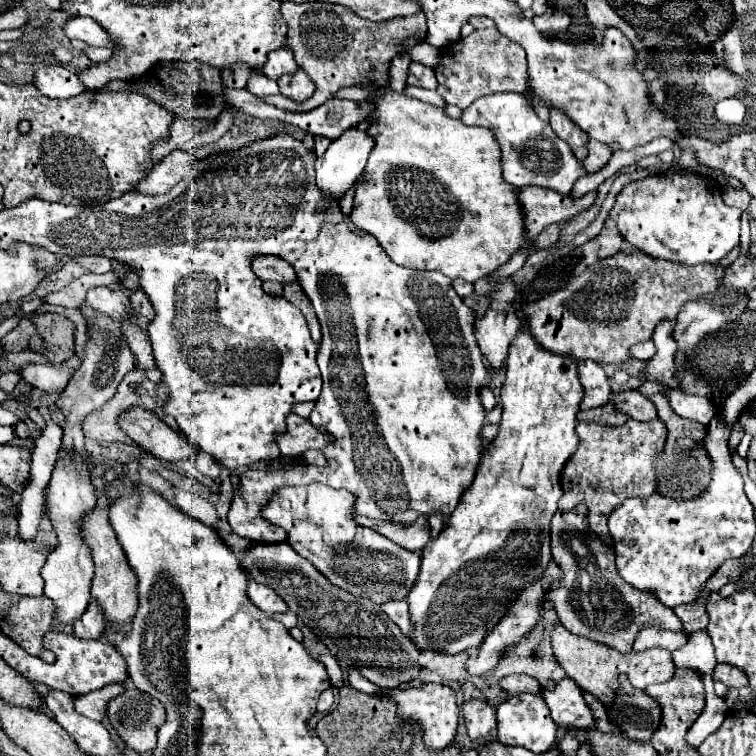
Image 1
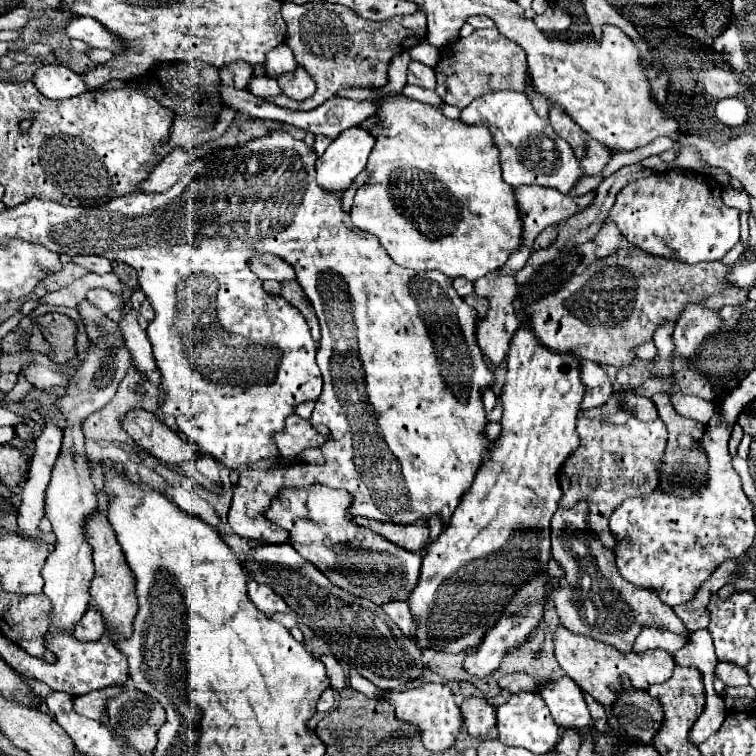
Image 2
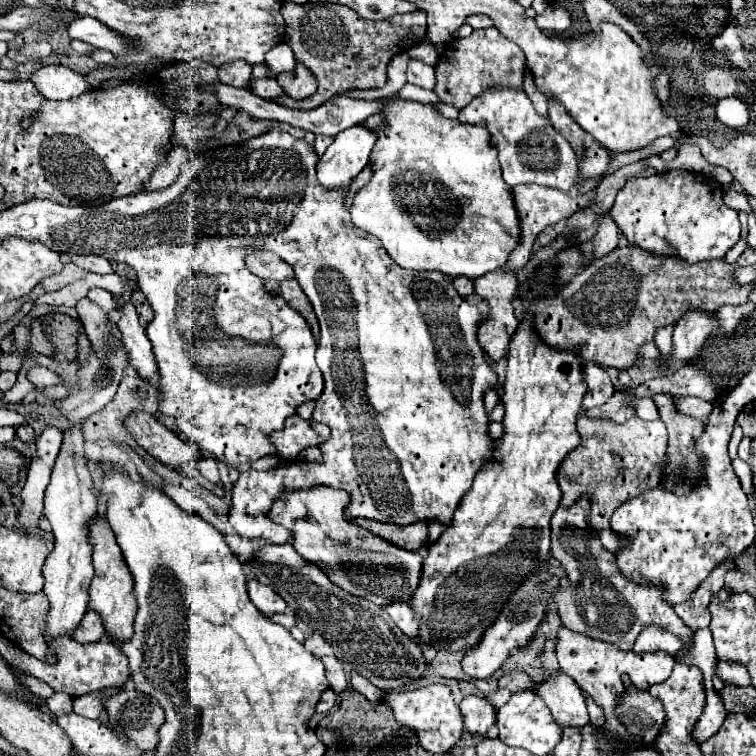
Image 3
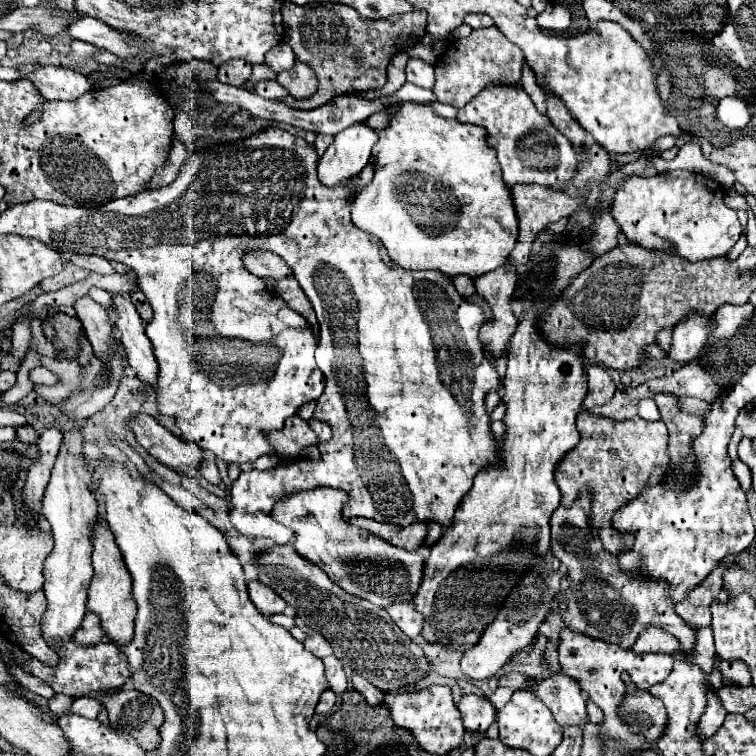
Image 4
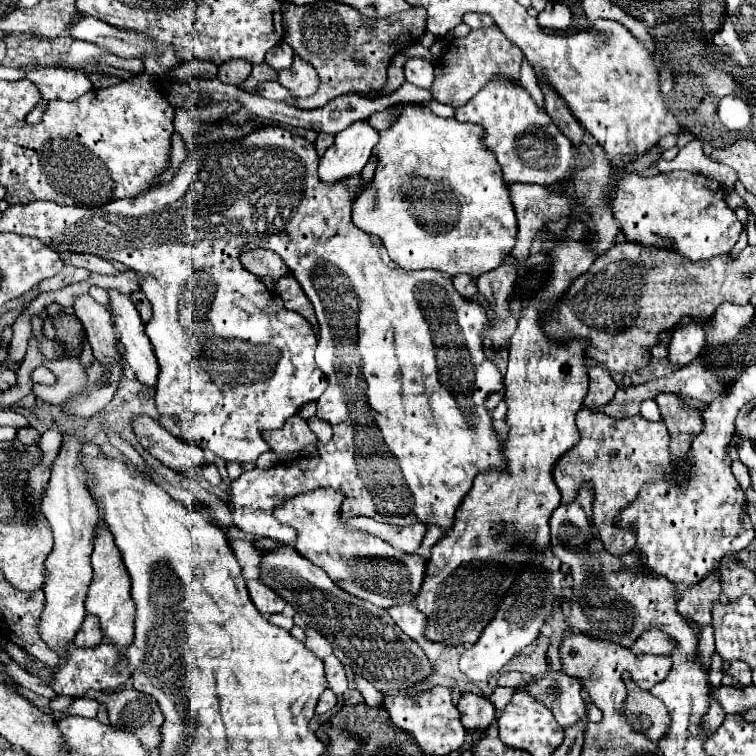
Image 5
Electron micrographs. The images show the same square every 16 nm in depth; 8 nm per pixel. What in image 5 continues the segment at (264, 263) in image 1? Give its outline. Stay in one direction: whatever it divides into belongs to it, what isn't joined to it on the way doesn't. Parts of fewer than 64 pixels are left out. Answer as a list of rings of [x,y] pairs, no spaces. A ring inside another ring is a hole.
[[[248,250],[242,254],[242,264],[246,270],[250,270],[256,276],[270,276],[274,280],[280,280],[282,276],[290,274],[290,268],[270,250]]]

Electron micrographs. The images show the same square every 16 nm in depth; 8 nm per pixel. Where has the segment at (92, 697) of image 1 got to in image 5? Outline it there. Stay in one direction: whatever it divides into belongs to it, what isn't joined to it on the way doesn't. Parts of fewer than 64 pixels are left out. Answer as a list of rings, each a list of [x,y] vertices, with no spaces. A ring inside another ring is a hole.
[[[76,698],[72,702],[72,706],[68,708],[68,714],[76,714],[76,716],[84,716],[84,718],[96,718],[98,714],[98,700],[92,698]]]

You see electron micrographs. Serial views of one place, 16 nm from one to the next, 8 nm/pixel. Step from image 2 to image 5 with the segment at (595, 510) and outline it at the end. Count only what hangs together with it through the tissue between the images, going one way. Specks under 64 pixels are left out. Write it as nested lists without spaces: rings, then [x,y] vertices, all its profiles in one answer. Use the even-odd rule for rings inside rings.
[[[582,408],[576,415],[576,426],[580,432],[580,442],[568,450],[556,464],[554,468],[554,480],[560,488],[562,494],[562,504],[570,504],[576,498],[576,492],[580,492],[580,488],[584,488],[586,484],[592,486],[594,492],[594,502],[592,502],[592,524],[596,526],[596,530],[600,532],[602,544],[608,552],[620,556],[622,552],[630,552],[634,548],[636,542],[636,534],[628,532],[628,530],[620,530],[614,526],[614,516],[628,506],[640,492],[640,488],[646,482],[656,482],[660,480],[660,476],[664,476],[664,472],[670,466],[670,448],[668,448],[668,440],[670,434],[664,426],[664,422],[650,422],[644,420],[642,416],[632,416],[626,420],[614,420],[610,416],[604,414],[596,414],[588,408]]]

